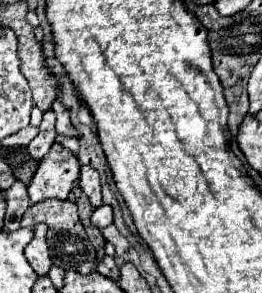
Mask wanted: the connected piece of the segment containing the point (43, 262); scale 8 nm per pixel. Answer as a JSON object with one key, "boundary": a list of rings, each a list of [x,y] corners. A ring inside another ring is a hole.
{"boundary":[[[37,224],[35,226],[35,238],[25,248],[25,256],[27,256],[31,268],[35,270],[37,276],[47,274],[49,268],[51,268],[51,256],[49,256],[49,248],[47,248],[47,242],[45,242],[45,232],[47,232],[47,226]]]}

